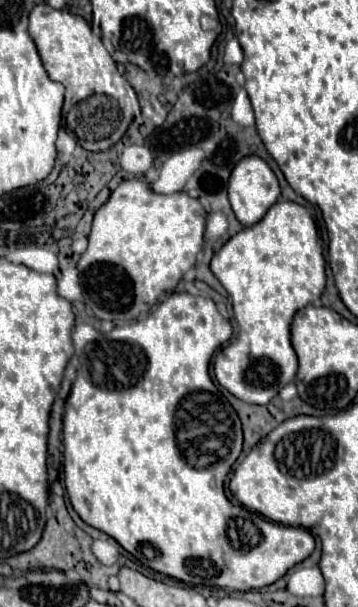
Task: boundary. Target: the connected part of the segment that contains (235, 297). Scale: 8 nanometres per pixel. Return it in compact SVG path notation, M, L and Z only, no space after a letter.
M279 200L269 208L259 224L235 234L221 250L215 252L211 270L229 292L235 320L239 324L237 342L223 346L215 356L215 376L219 384L239 400L247 404L269 404L283 386L295 380L297 374L297 354L291 346L291 320L297 310L321 298L327 282L323 244L319 240L311 214L307 212L307 208L295 202Z

